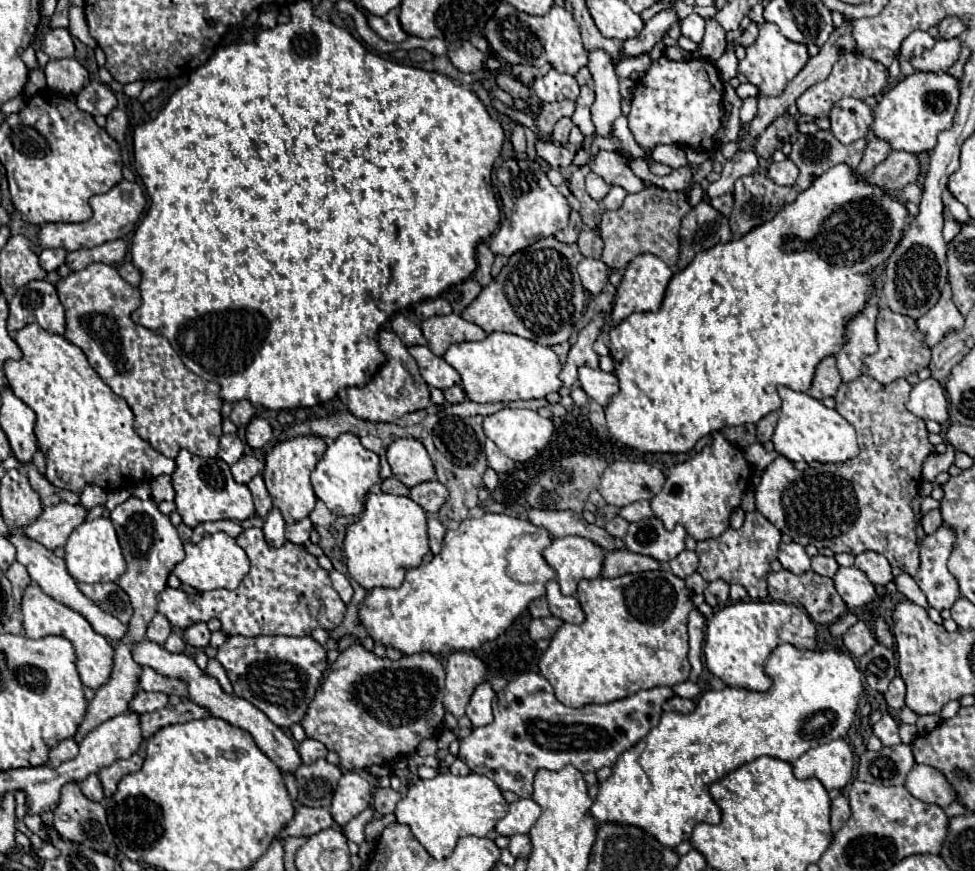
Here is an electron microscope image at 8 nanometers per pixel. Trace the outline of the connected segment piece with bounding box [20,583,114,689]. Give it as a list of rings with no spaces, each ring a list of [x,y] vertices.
[[[30,583],[22,595],[22,603],[20,603],[20,613],[22,613],[22,625],[26,631],[26,637],[30,639],[42,639],[46,635],[62,635],[66,637],[74,649],[76,649],[76,665],[78,665],[78,673],[80,679],[86,687],[98,689],[102,687],[108,679],[110,679],[110,671],[112,671],[112,655],[114,655],[114,647],[108,643],[108,639],[104,639],[102,635],[98,635],[92,625],[76,611],[72,611],[70,607],[54,601],[52,597],[48,597],[40,585]]]

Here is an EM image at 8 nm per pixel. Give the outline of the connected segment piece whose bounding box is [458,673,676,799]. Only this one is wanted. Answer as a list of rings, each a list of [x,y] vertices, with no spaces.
[[[522,673],[512,679],[494,699],[494,721],[486,727],[474,727],[470,735],[460,739],[460,759],[470,767],[472,773],[490,777],[500,791],[514,791],[520,799],[532,797],[532,781],[538,769],[558,771],[566,765],[574,765],[580,773],[598,771],[600,767],[614,767],[618,755],[638,743],[654,725],[660,721],[662,703],[668,697],[676,697],[672,687],[654,687],[634,693],[632,697],[618,699],[606,705],[586,705],[580,709],[566,707],[554,697],[554,689],[538,673]]]

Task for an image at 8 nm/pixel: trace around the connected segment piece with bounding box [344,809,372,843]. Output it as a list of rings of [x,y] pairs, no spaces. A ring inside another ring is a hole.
[[[366,809],[362,811],[358,817],[354,817],[346,827],[344,827],[344,833],[350,841],[354,843],[362,843],[364,841],[364,825],[372,819],[372,809]]]

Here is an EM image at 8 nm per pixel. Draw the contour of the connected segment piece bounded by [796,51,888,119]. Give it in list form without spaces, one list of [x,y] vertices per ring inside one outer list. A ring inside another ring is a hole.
[[[844,53],[836,63],[834,63],[834,69],[830,73],[828,79],[812,85],[810,89],[806,89],[796,105],[798,105],[798,111],[802,115],[812,115],[812,117],[820,117],[820,119],[828,119],[830,117],[830,111],[832,107],[844,99],[844,97],[854,97],[854,99],[866,99],[866,97],[878,97],[888,85],[888,69],[870,59],[870,57],[862,57],[860,53]]]

